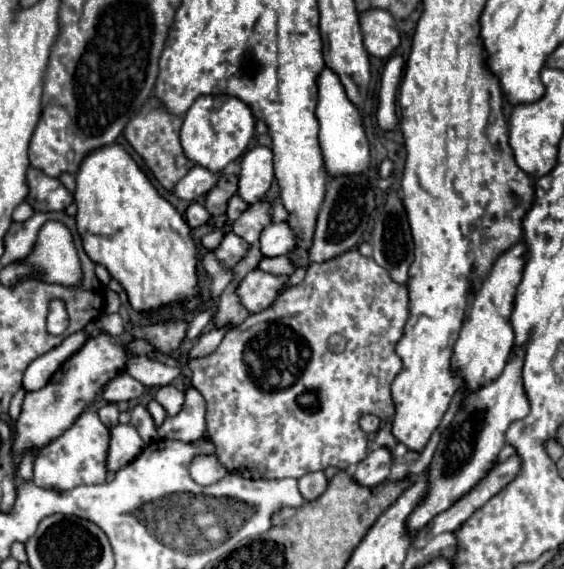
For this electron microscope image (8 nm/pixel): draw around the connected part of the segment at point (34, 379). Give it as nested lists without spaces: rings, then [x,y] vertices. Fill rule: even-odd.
[[[79,330],[71,336],[67,336],[57,348],[49,350],[45,356],[39,356],[37,360],[33,360],[29,364],[29,368],[25,370],[25,376],[23,376],[23,388],[27,392],[33,392],[33,390],[39,390],[43,388],[49,378],[53,376],[53,372],[69,358],[73,356],[81,344],[85,344],[85,340],[89,338],[89,334],[85,330]]]

